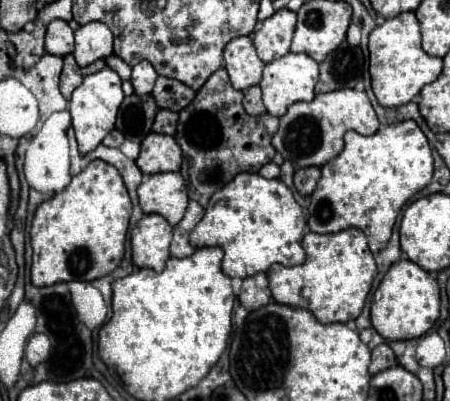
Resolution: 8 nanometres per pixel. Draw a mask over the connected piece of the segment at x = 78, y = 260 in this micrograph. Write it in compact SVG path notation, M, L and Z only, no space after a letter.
M104 160L90 162L80 174L72 178L72 182L62 192L42 202L34 214L32 230L30 230L30 240L34 248L32 284L50 286L50 284L68 282L68 280L88 280L90 282L90 280L110 274L122 262L130 214L132 214L132 202L120 178L120 172Z

